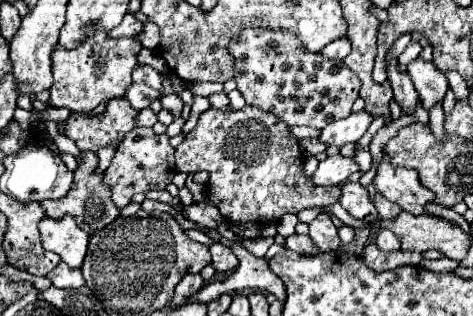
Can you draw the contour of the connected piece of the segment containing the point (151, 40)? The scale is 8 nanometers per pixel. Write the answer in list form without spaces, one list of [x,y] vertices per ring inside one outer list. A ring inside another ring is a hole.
[[[146,21],[146,23],[144,23],[144,31],[142,31],[140,35],[136,35],[136,39],[140,39],[142,45],[148,47],[148,49],[156,49],[156,47],[158,47],[158,41],[160,41],[158,27],[156,27],[154,23]]]

